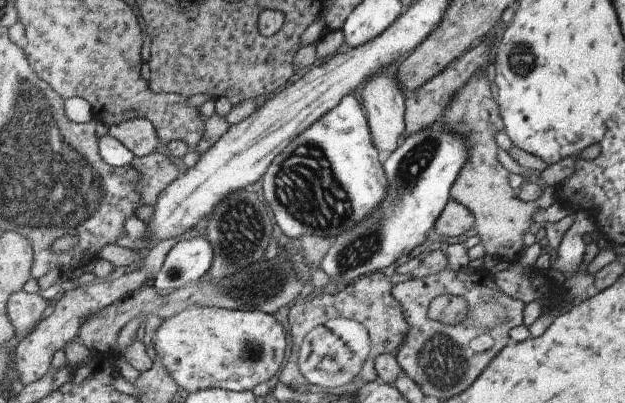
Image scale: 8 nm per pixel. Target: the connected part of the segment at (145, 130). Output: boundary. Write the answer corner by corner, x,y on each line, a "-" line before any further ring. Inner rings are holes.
134,119
110,127
109,134
122,141
135,156
154,154
160,146
156,127
146,119

